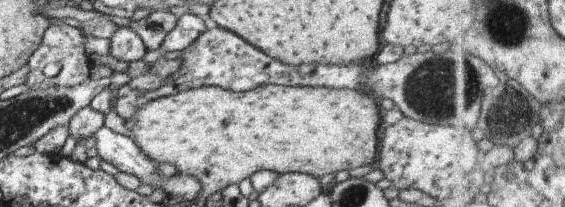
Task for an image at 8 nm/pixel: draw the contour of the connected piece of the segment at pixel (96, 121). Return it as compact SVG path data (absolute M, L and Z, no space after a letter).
M90 106L82 108L68 124L68 132L76 140L70 159L80 163L89 163L85 140L91 138L104 125L105 115Z

